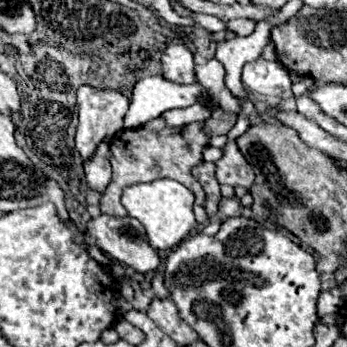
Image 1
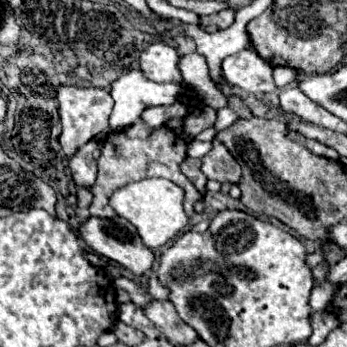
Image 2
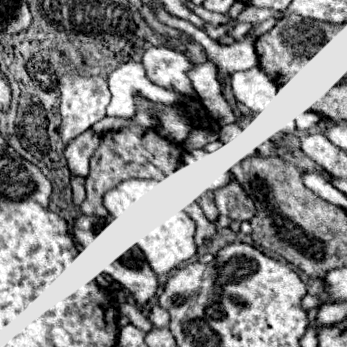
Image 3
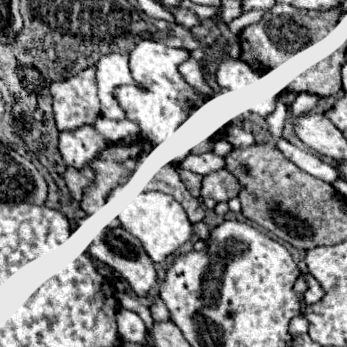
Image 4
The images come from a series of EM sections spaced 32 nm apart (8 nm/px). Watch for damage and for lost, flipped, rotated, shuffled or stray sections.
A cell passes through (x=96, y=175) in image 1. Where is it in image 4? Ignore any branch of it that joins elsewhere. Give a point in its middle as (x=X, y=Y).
(x=78, y=147)

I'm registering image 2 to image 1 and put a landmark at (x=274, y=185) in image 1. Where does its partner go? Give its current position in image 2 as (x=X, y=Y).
(x=261, y=178)

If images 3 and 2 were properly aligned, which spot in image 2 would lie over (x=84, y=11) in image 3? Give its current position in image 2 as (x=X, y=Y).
(x=76, y=20)

